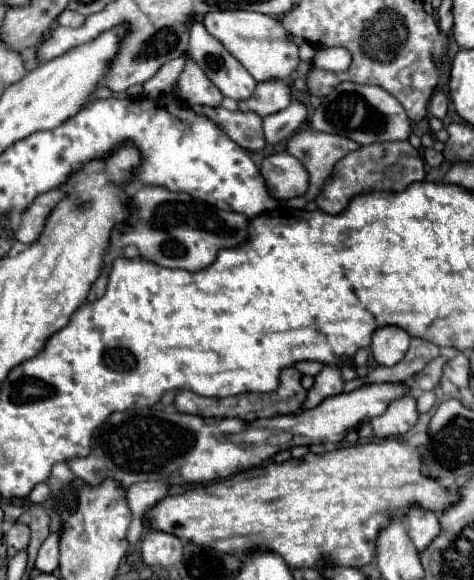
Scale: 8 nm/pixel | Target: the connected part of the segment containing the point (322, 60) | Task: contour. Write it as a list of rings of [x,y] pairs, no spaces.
[[[333,46],[333,48],[319,48],[315,58],[311,60],[313,68],[331,70],[331,72],[343,72],[351,64],[351,54],[347,48]]]

